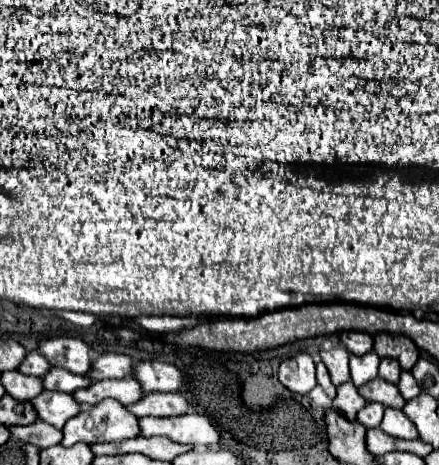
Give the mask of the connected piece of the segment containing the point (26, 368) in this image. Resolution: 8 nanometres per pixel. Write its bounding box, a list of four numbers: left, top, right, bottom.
[19,351,51,377]

